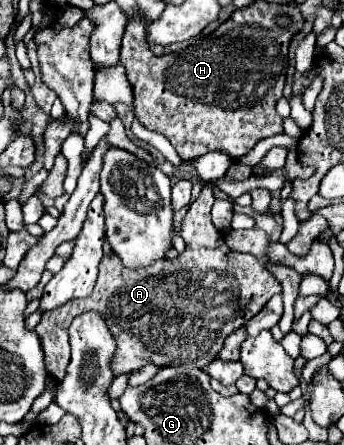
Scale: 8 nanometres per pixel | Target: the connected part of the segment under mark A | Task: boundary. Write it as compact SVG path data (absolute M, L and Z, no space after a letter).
M207 183L201 191L201 195L191 203L183 227L181 227L181 237L185 239L187 247L185 253L181 253L175 261L163 259L153 263L147 269L127 269L121 265L117 255L103 257L99 263L99 277L95 283L95 289L89 297L85 299L73 299L67 305L61 305L53 311L45 311L41 317L41 323L35 327L37 335L43 341L43 351L45 351L45 367L47 373L61 381L69 363L69 323L73 321L75 315L81 315L85 311L97 309L103 315L107 315L107 323L117 337L117 353L113 357L113 373L131 373L135 369L141 369L149 363L157 367L167 367L167 365L185 365L185 367L197 367L203 369L209 365L213 359L217 359L223 341L229 333L237 331L241 325L245 325L253 315L257 315L265 303L281 293L279 281L253 257L253 255L241 255L231 249L227 249L223 233L213 225L211 221L211 205L215 201L213 189L217 189L217 183Z

